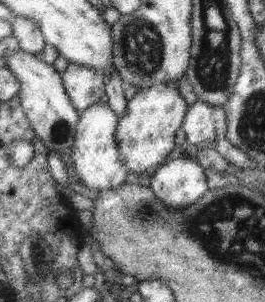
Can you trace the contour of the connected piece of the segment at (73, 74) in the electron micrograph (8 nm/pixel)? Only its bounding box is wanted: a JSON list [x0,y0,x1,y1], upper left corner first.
[61,62,105,113]

